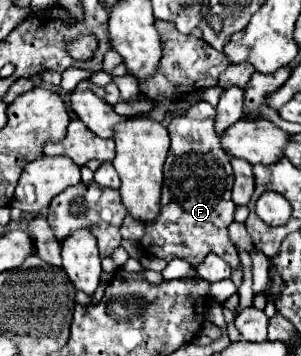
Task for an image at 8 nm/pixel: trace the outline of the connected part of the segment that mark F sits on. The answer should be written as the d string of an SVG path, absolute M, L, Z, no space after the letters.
M206 101L190 107L186 115L174 117L168 125L172 139L168 159L164 163L164 187L160 213L156 221L146 223L140 245L144 253L172 261L186 259L192 267L198 267L206 253L216 253L234 269L240 259L236 247L228 237L228 225L234 221L232 191L232 165L230 155L220 147L220 137L214 131L214 107Z

